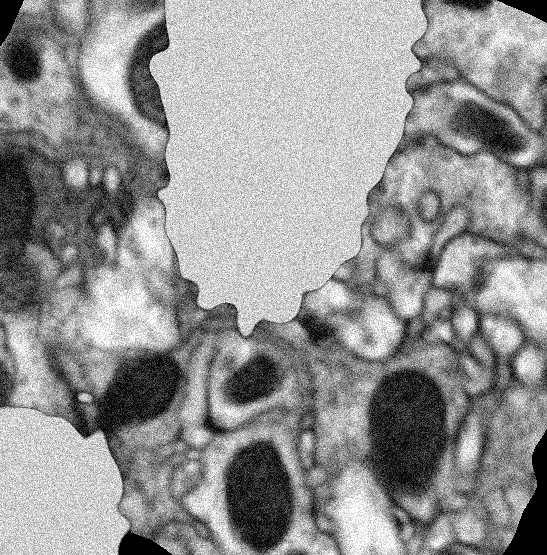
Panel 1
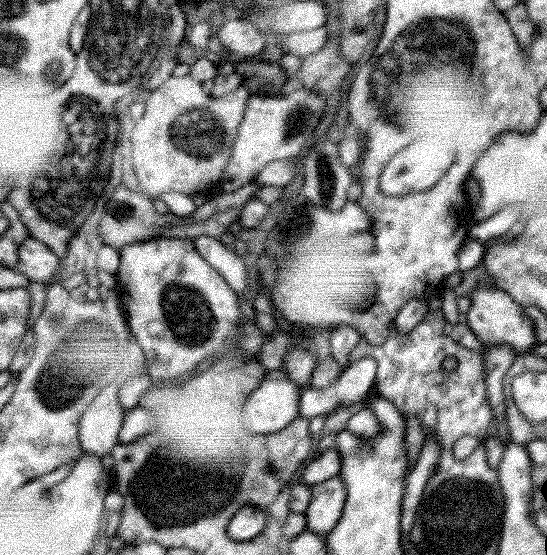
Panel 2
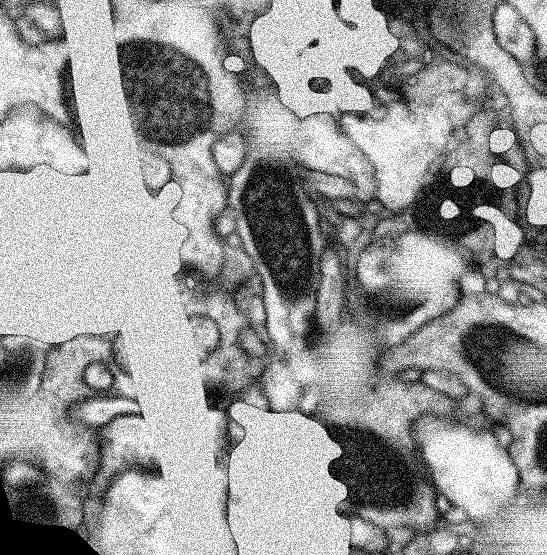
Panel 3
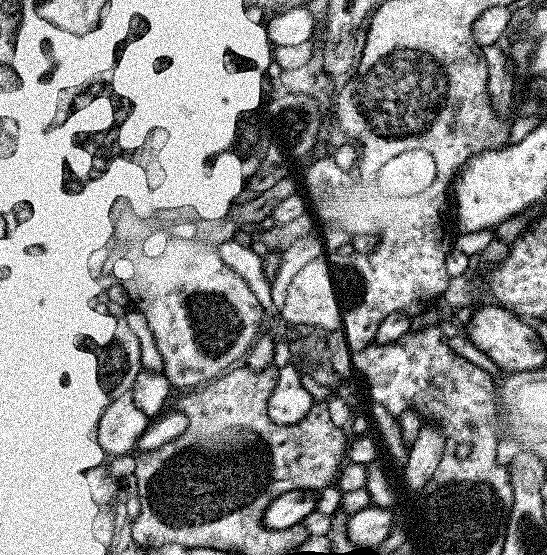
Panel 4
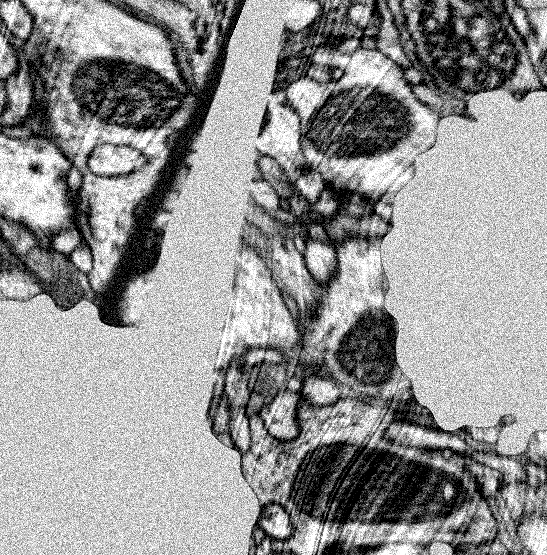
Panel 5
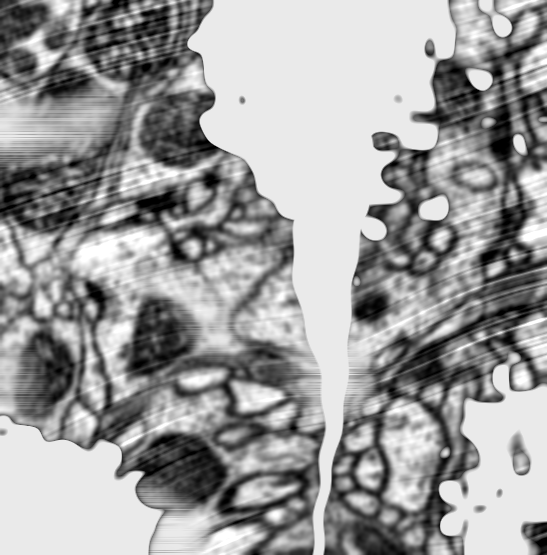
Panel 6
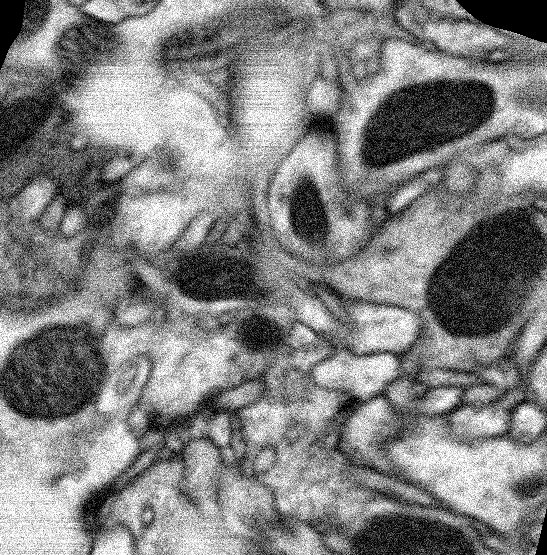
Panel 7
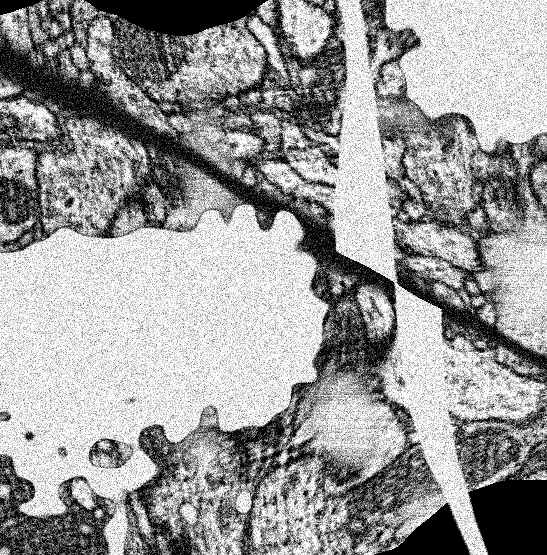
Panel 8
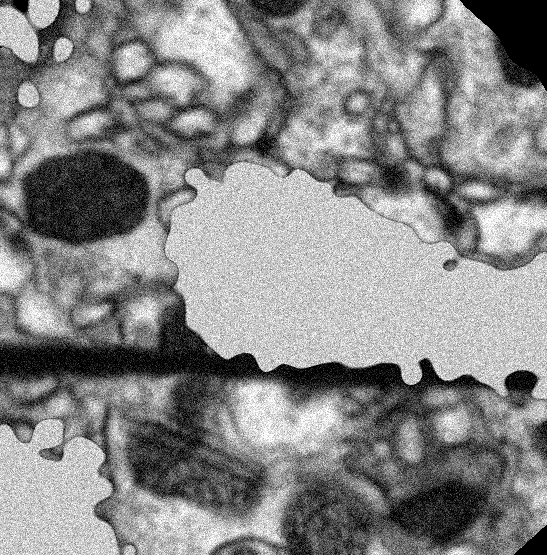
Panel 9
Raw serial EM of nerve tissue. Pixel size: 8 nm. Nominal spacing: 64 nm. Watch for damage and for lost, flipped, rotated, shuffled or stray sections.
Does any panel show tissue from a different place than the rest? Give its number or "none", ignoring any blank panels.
8

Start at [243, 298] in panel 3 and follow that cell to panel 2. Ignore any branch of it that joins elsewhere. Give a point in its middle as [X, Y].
[343, 340]

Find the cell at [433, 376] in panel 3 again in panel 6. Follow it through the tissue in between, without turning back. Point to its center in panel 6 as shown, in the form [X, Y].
[93, 391]

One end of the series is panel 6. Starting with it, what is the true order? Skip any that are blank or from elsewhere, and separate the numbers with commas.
6, 5, 4, 2, 9, 7, 1, 3

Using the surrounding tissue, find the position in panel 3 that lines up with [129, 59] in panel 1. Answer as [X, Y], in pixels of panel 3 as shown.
[159, 38]

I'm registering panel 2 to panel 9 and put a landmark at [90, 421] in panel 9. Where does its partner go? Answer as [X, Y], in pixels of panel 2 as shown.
[28, 251]

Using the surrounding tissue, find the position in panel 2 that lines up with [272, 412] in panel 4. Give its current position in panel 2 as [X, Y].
[252, 419]

